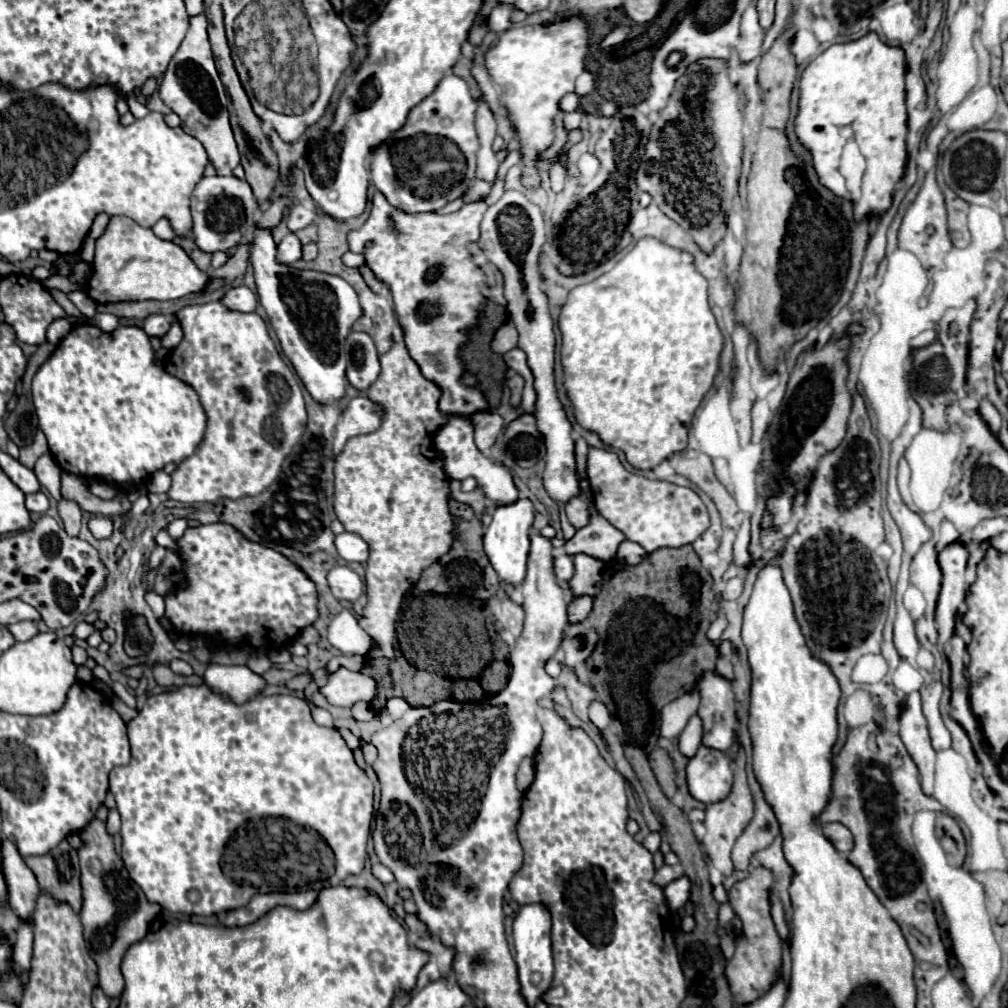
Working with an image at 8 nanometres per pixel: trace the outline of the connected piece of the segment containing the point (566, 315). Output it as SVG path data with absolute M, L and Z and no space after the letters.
M644 237L640 239L632 251L620 259L614 269L610 269L608 273L596 277L590 283L578 285L570 291L566 305L562 307L560 319L558 319L558 327L562 333L562 367L564 367L564 387L566 393L572 401L574 407L574 415L576 421L584 427L590 429L594 433L600 435L600 439L614 449L622 449L626 453L626 459L636 467L636 469L654 469L656 465L660 465L664 459L668 459L670 455L686 449L688 445L688 431L690 431L690 421L694 417L694 411L698 409L700 401L704 399L704 395L712 389L714 377L720 371L720 353L724 349L724 335L718 329L718 323L708 307L708 281L698 273L696 265L694 265L694 255L686 253L682 249L670 247L666 243L662 243L656 237Z

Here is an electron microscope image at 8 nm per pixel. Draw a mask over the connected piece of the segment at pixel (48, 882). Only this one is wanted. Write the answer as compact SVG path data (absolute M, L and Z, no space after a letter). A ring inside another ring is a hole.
M62 841L56 849L40 857L26 857L26 865L34 871L40 889L52 893L52 897L68 901L76 911L82 907L80 867L78 853L68 841Z

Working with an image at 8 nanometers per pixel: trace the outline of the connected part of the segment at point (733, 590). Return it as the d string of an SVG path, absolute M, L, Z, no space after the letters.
M736 577L736 579L730 579L726 583L726 589L724 589L724 599L736 599L740 593L742 593L742 587L744 587L744 579Z

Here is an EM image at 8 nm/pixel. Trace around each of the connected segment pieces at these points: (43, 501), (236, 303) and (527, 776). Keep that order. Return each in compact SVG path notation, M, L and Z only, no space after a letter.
M32 493L26 497L26 507L32 511L32 513L46 513L50 503L48 503L48 497L44 493Z
M242 285L242 287L230 289L230 291L226 293L226 297L222 299L222 303L228 305L228 309L242 311L242 313L250 313L250 311L256 309L258 299L256 299L256 295L254 295L246 285Z
M528 757L522 761L520 769L518 769L518 789L526 791L534 781L534 759Z

